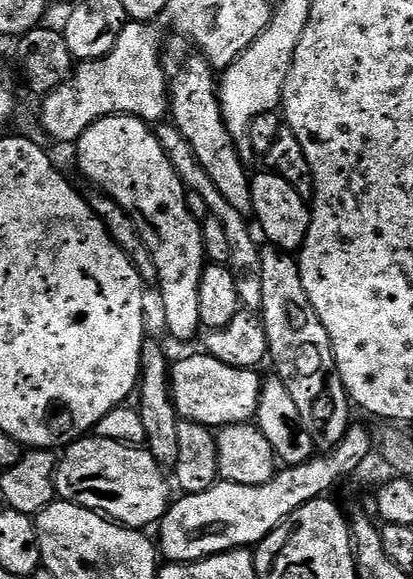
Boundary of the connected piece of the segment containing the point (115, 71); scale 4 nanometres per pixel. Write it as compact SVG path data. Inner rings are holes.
M129 22L108 56L101 60L77 63L68 80L43 97L40 124L45 134L53 136L60 144L72 146L94 122L107 116L136 116L145 122L160 120L163 116L165 119L170 112L170 104L166 99L166 72L164 76L164 64L160 61L160 36L152 28L155 27L144 22Z

